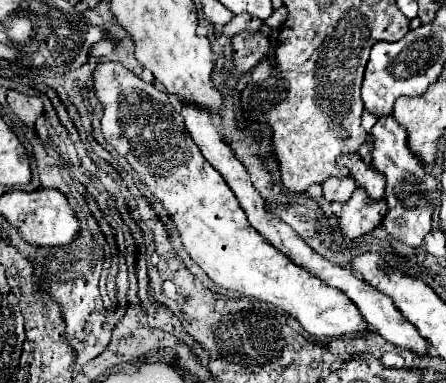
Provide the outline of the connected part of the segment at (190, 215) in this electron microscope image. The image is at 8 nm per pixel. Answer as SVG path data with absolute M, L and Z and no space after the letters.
M98 62L92 72L94 82L94 94L96 100L102 104L102 134L106 142L128 160L128 164L134 168L134 172L140 176L140 180L146 184L154 200L158 200L164 210L168 212L170 222L174 222L176 230L180 232L182 246L186 248L192 262L196 262L208 278L226 288L240 292L242 296L256 298L266 304L274 304L276 308L284 310L290 318L298 320L300 326L316 338L336 338L352 332L366 332L368 324L358 312L356 304L350 302L350 298L344 292L338 292L336 288L330 288L322 280L310 276L304 268L298 268L294 262L288 260L282 252L278 252L266 238L262 238L246 220L246 214L242 212L236 196L228 188L228 184L222 180L218 170L212 168L212 164L202 156L200 148L190 138L188 130L184 128L184 118L178 112L178 108L172 104L170 96L166 92L156 90L154 84L142 80L128 68L124 68L120 62Z

